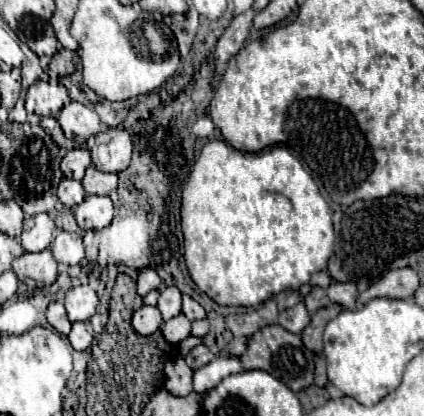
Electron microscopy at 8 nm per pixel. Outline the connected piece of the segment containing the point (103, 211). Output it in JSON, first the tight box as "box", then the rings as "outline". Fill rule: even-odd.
{"box":[74,195,114,231],"outline":[[[88,195],[76,209],[74,209],[76,223],[82,231],[88,229],[102,229],[114,217],[114,203],[106,195]]]}

